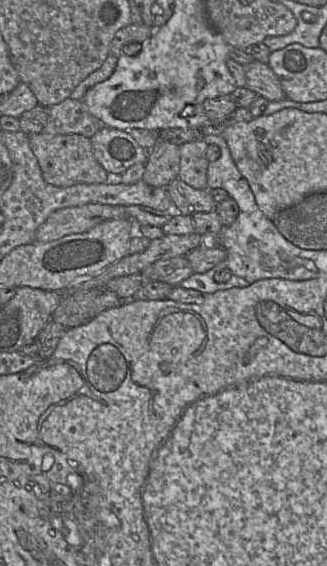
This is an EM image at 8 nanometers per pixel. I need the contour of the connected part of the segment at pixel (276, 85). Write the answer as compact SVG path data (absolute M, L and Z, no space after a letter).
M254 60L243 67L247 88L266 98L269 102L281 101L286 98L278 77L268 64Z

